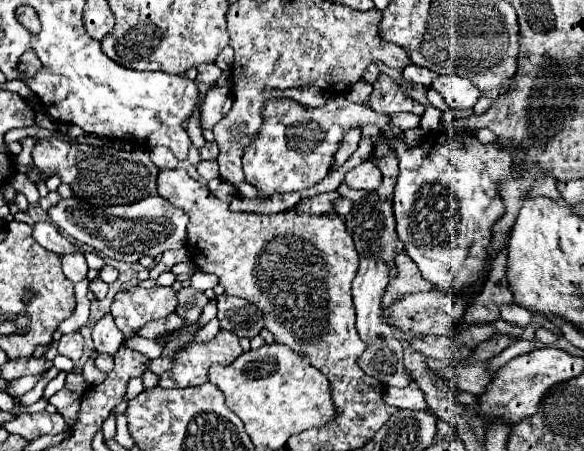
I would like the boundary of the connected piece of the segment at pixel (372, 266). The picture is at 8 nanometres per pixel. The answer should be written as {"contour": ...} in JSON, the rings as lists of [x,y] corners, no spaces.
{"contour":[[[361,257],[359,273],[353,281],[353,303],[357,309],[357,331],[359,337],[365,341],[367,351],[361,355],[361,367],[365,369],[367,375],[377,377],[383,385],[393,385],[393,387],[407,387],[411,383],[411,377],[403,365],[403,349],[401,343],[393,337],[391,327],[385,323],[383,315],[383,303],[381,297],[387,287],[387,269],[381,265],[381,261],[373,261],[371,257]]]}

